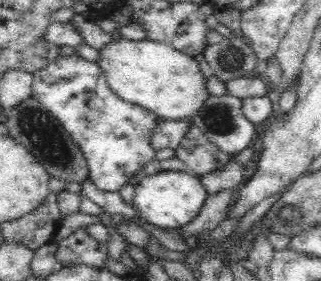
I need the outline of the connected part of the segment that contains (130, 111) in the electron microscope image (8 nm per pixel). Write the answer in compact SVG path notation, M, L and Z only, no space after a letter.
M77 54L69 57L59 56L48 67L33 73L32 77L32 99L39 101L81 148L89 168L89 177L99 191L119 192L132 175L140 173L147 163L156 160L150 140L155 127L159 125L157 124L159 117L144 107L117 98L109 88L107 76L103 75L99 64L86 61Z

